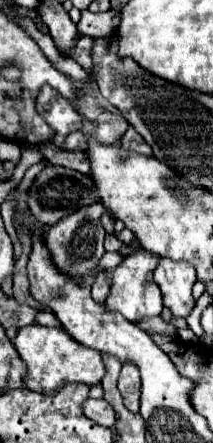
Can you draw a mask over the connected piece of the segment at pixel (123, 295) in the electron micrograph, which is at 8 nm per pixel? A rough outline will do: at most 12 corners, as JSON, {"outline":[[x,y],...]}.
{"outline":[[124,256],[108,270],[108,312],[130,322],[158,316],[162,294],[146,274],[158,256]]}

